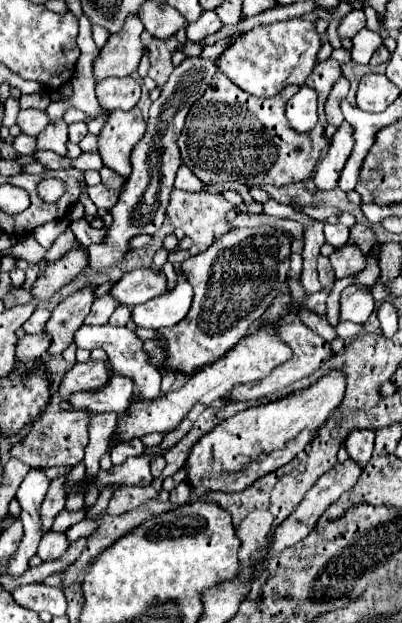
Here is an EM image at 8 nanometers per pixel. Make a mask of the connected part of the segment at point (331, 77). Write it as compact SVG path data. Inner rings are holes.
M328 58L328 60L316 64L316 68L314 68L314 90L318 92L319 121L314 126L314 130L310 130L308 134L298 134L296 130L290 128L290 124L288 124L286 116L284 116L286 100L292 94L298 92L298 86L286 86L280 94L276 94L272 98L256 98L256 96L250 96L248 92L242 92L240 88L236 88L236 84L232 84L232 80L226 74L218 72L214 76L214 82L204 92L204 96L200 100L196 100L196 104L188 112L184 130L182 130L180 138L178 138L182 162L204 184L240 182L240 184L246 184L248 188L252 188L252 186L264 186L264 184L286 186L286 184L294 184L294 182L306 180L314 172L314 166L318 164L320 150L330 144L330 140L324 134L324 130L326 130L326 126L324 126L326 124L325 102L326 96L330 94L332 86L340 80L340 76L342 76L342 68L340 68L340 64L334 58Z

